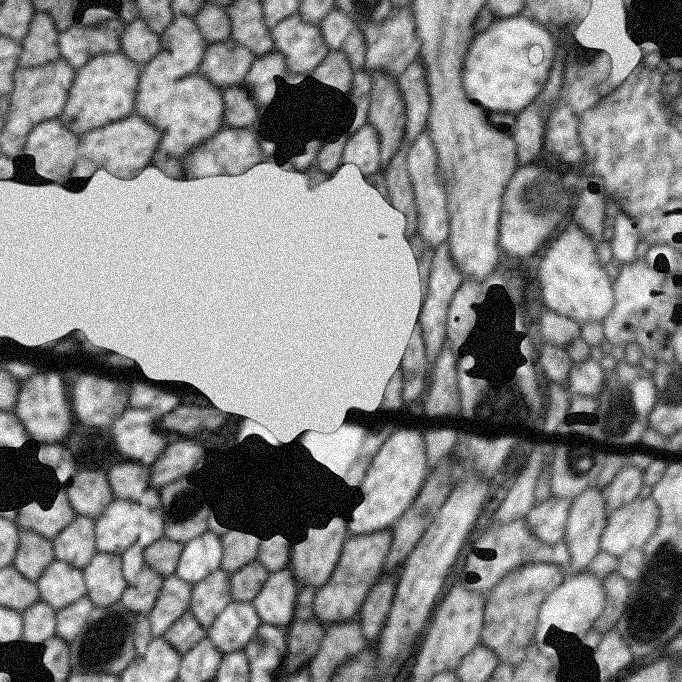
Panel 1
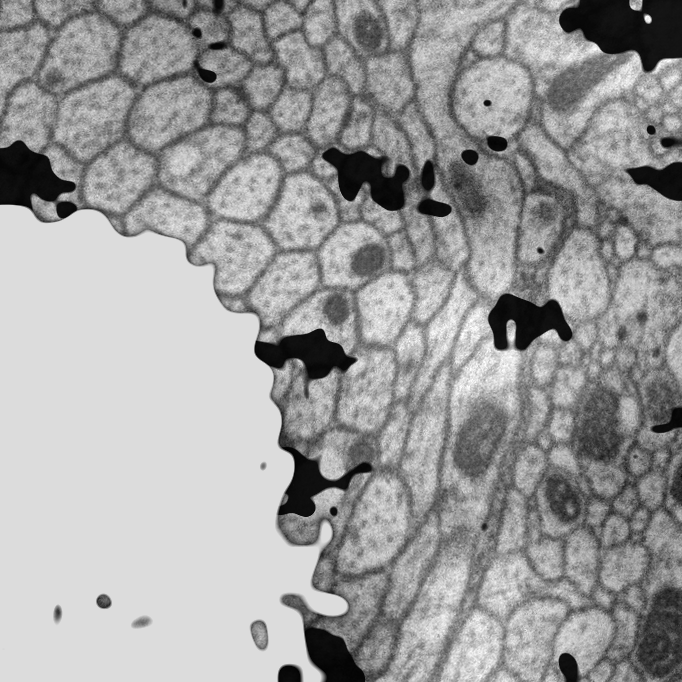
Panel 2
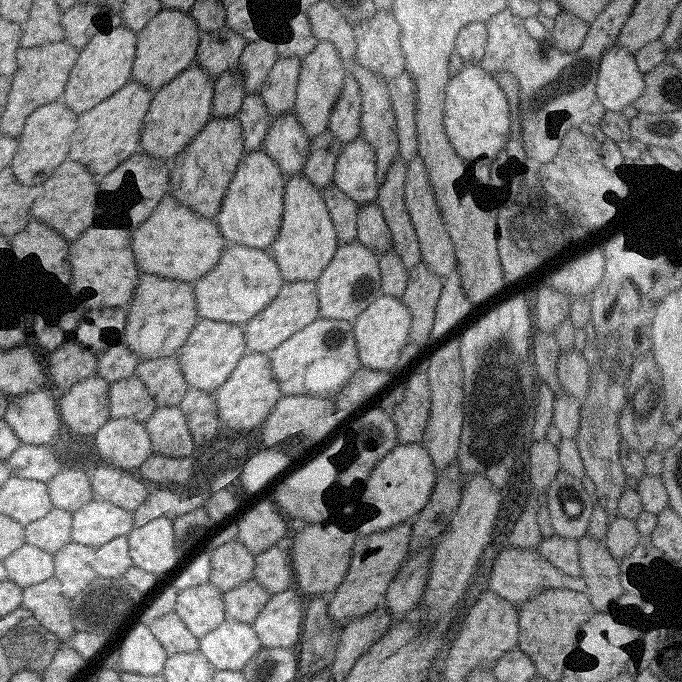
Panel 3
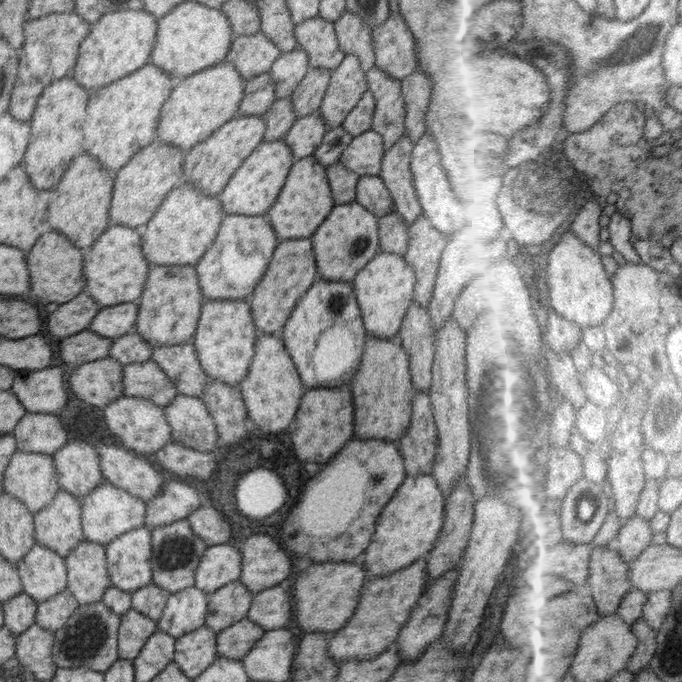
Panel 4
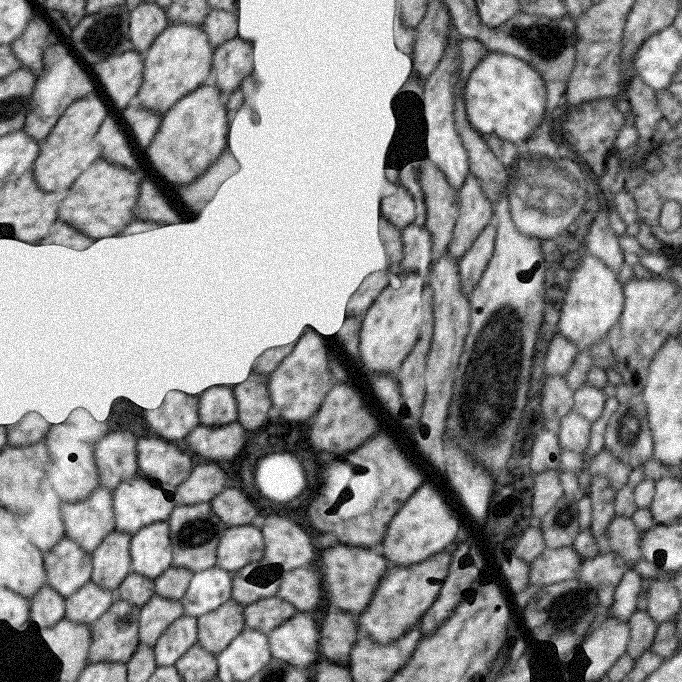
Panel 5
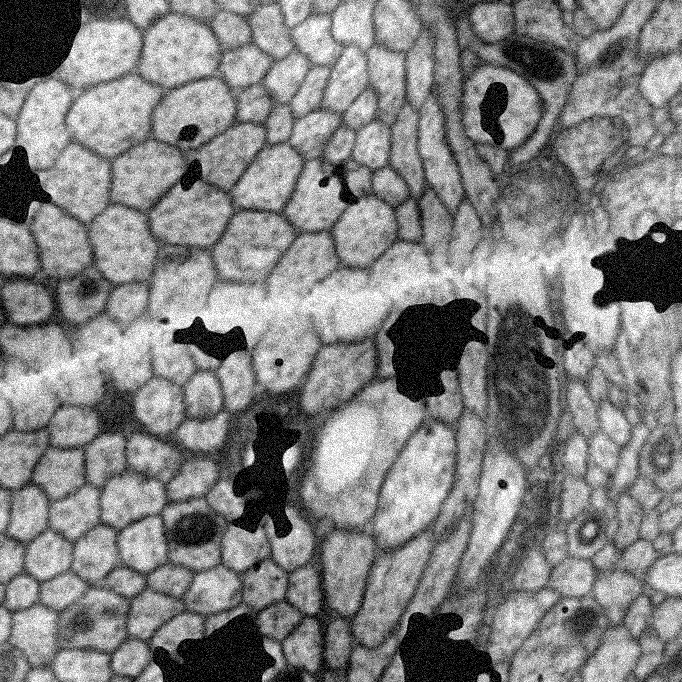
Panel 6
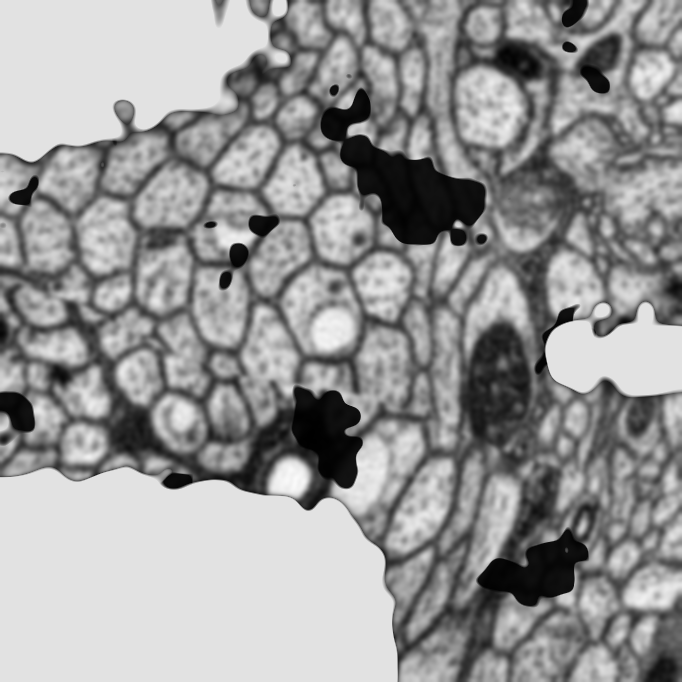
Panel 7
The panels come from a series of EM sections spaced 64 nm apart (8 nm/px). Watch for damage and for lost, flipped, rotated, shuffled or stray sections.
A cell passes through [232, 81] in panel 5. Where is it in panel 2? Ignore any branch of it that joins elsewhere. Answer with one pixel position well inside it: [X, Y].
[220, 67]

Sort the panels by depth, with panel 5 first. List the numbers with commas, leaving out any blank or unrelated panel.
5, 6, 7, 4, 3, 1, 2

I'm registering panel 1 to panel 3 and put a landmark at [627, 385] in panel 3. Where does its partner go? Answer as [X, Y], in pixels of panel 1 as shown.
[654, 389]

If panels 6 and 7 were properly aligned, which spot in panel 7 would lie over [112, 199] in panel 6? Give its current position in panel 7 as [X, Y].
[105, 186]

